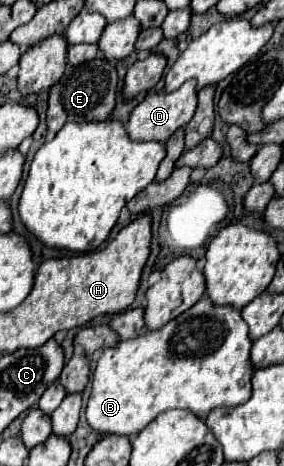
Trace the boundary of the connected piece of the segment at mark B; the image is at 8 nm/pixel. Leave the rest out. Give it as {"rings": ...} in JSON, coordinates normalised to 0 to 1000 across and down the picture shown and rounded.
{"rings":[[[715,633],[673,663],[602,685],[588,697],[546,710],[496,715],[454,732],[426,732],[405,745],[363,749],[335,805],[327,835],[306,861],[306,903],[342,929],[482,933],[560,886],[595,878],[680,882],[701,895],[757,873],[835,873],[884,852],[884,809],[898,800],[884,783],[877,702],[849,685],[849,667],[827,659],[771,659],[729,633]]]}

